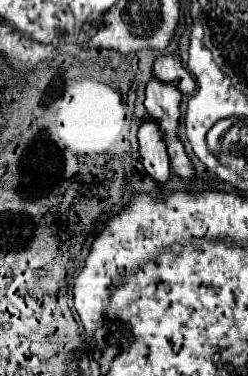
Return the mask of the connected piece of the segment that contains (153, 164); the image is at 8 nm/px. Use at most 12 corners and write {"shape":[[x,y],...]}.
{"shape":[[154,120],[138,130],[146,172],[166,184],[168,154]]}

